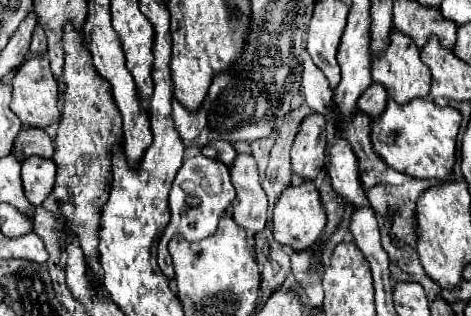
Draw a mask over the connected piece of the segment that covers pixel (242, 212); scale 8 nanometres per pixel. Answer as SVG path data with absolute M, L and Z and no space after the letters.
M239 154L231 166L231 182L237 198L231 204L231 218L247 230L249 236L263 232L267 222L267 194L261 188L253 156Z

